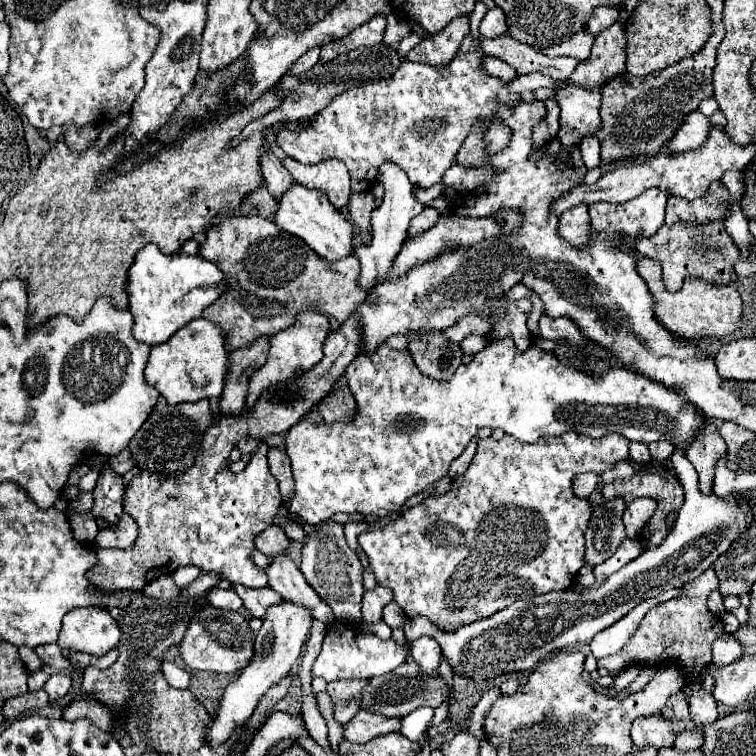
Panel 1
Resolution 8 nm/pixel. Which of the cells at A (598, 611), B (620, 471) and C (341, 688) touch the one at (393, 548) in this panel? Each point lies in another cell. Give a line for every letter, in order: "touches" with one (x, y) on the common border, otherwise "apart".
A: touches (486, 617)
B: touches (614, 466)
C: apart

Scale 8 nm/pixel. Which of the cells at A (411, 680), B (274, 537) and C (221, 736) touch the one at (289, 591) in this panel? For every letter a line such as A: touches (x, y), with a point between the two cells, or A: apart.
A: apart
B: touches (277, 554)
C: touches (301, 605)

